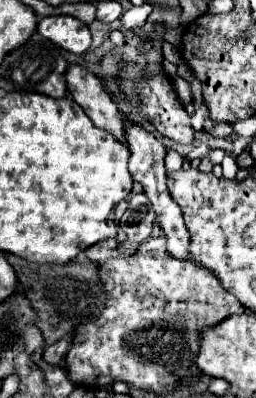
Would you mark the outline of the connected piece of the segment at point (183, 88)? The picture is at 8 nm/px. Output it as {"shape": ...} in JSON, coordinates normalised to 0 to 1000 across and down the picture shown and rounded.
{"shape":[[[680,186],[672,191],[672,216],[680,216],[680,226],[688,226],[688,241],[703,246],[703,256],[719,261],[719,266],[734,266],[734,261],[750,261],[750,236],[742,236],[742,211],[711,196],[711,191],[695,191],[695,186]]]}

